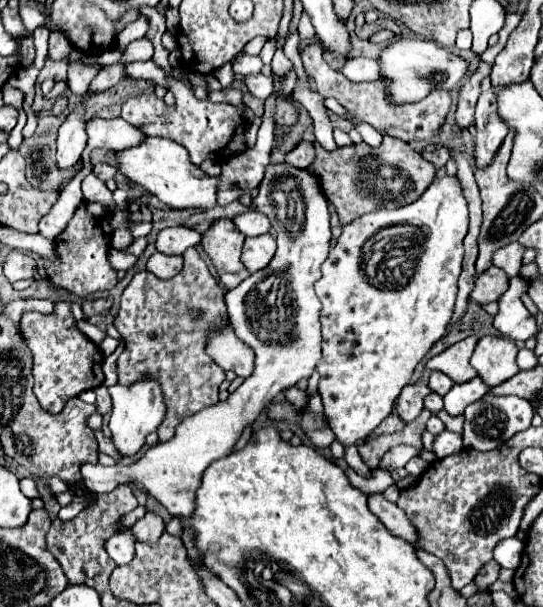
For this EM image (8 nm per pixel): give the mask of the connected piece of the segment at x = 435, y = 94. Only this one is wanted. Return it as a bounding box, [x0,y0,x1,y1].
[301,42,451,142]

